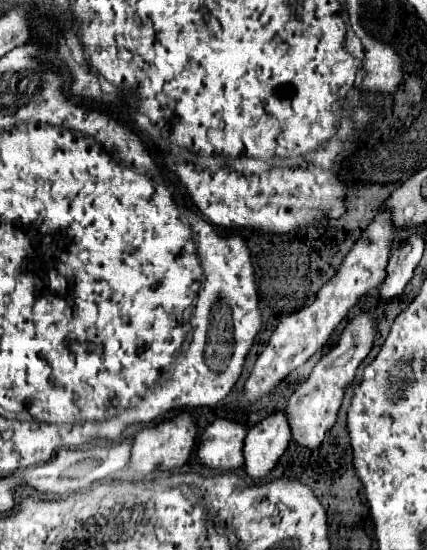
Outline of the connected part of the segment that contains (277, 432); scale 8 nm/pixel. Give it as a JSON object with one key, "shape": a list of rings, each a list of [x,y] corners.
{"shape":[[[276,412],[248,430],[244,442],[244,472],[252,482],[258,482],[276,468],[290,438],[292,434],[284,412]]]}

